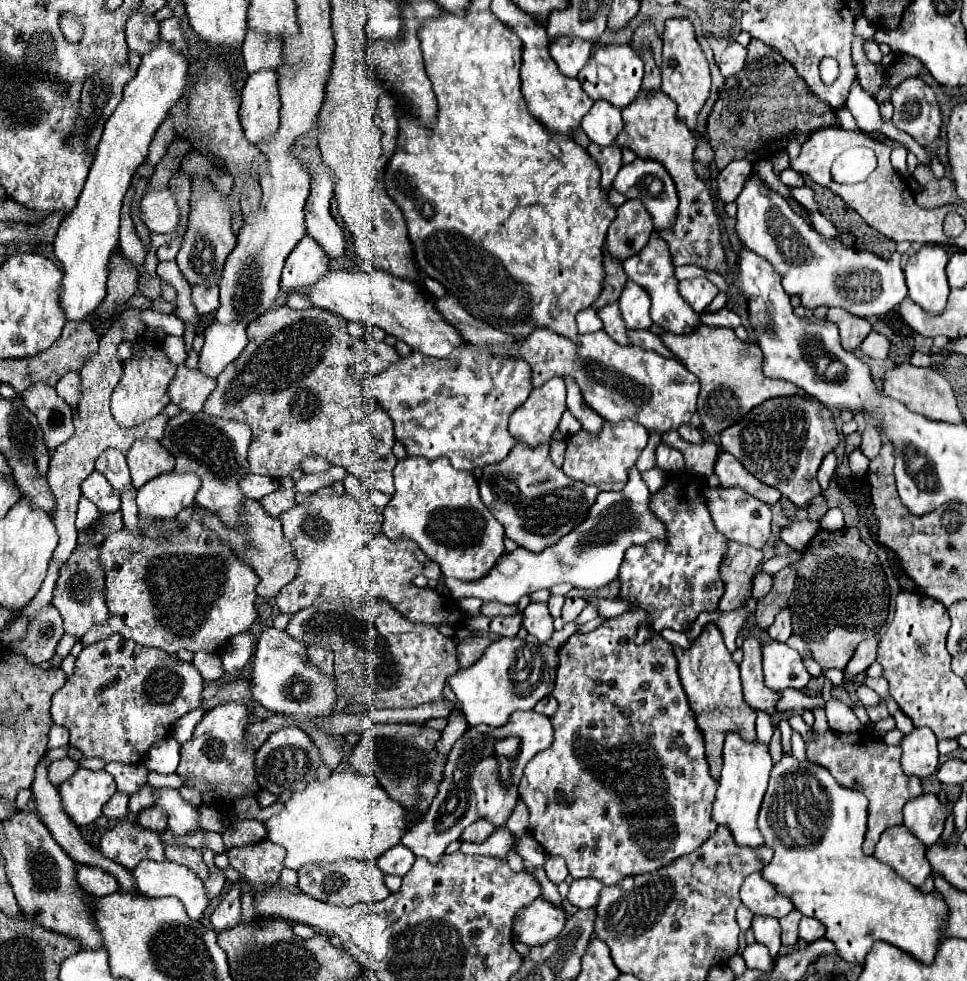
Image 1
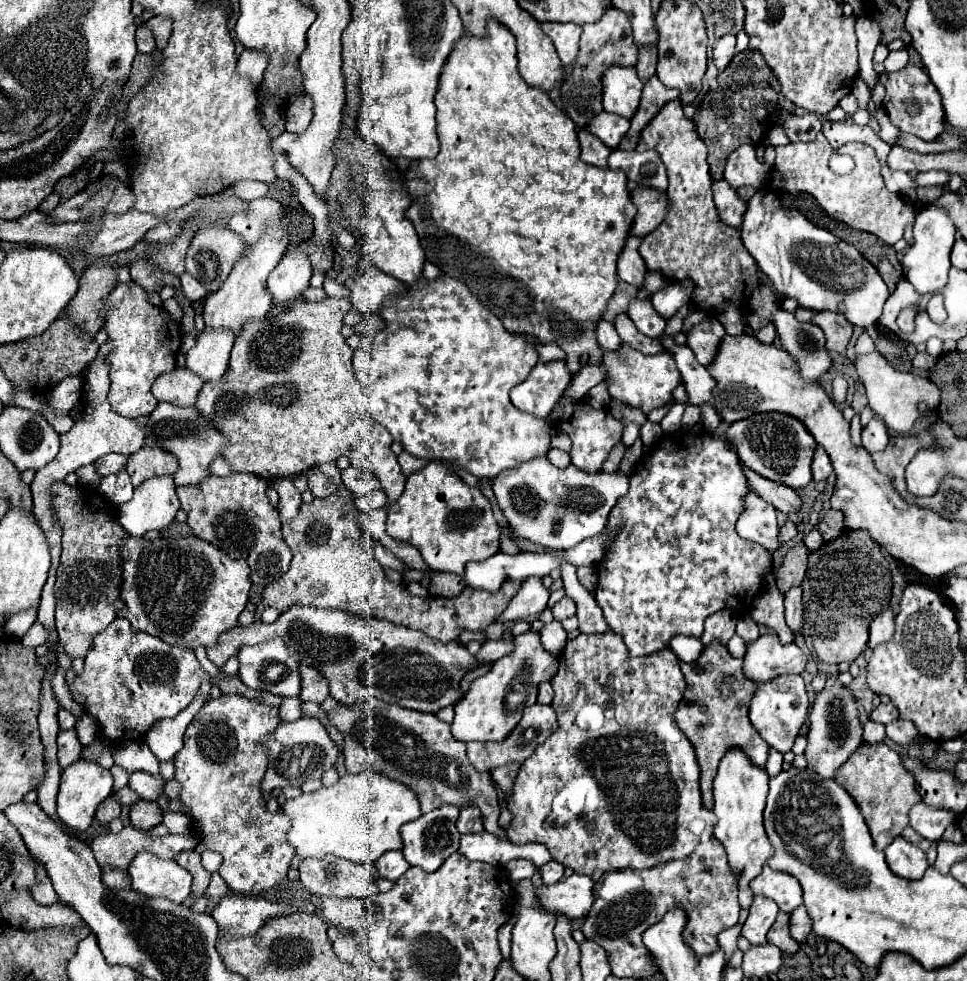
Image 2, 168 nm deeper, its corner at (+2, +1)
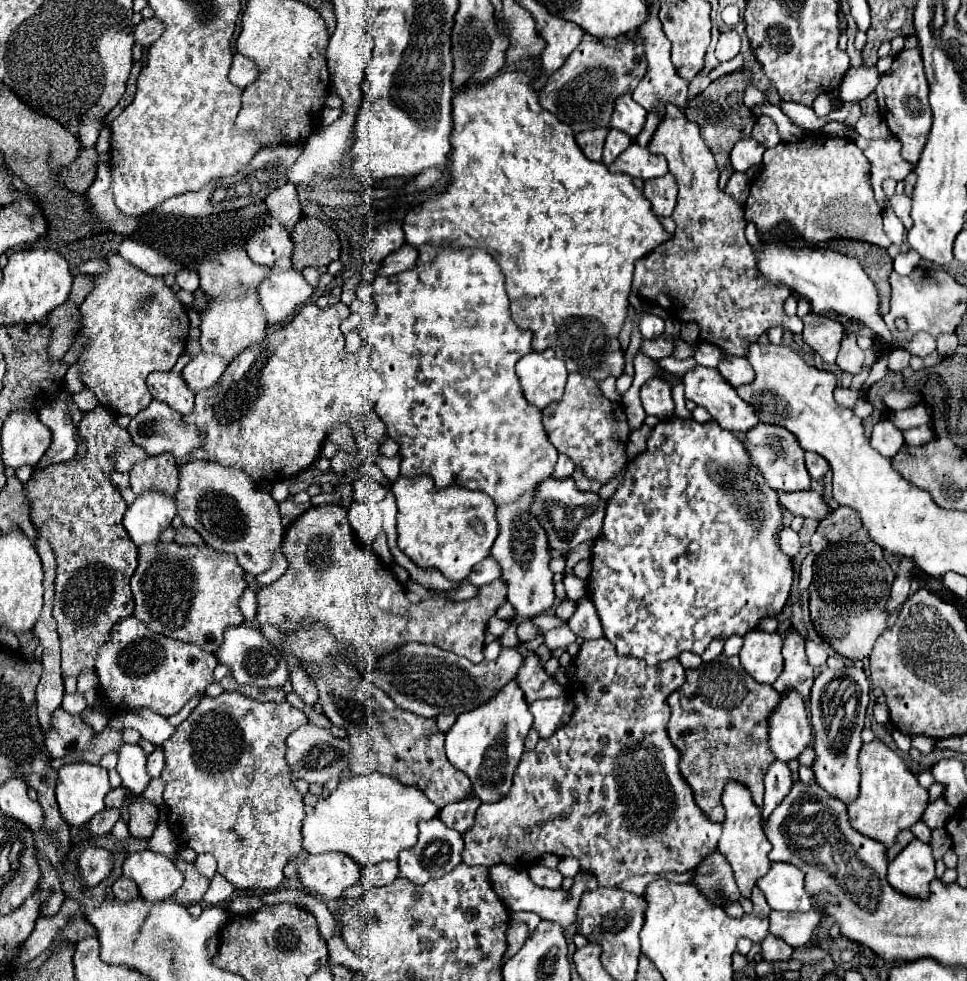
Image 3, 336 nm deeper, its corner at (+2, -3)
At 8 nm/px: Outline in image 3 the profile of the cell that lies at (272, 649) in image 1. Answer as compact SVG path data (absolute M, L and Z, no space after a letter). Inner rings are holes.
M246 625L228 627L224 633L224 643L220 645L216 655L218 655L218 661L230 669L232 677L244 685L254 685L260 689L282 687L290 677L288 663L286 663L284 655L264 639L260 629L252 629Z

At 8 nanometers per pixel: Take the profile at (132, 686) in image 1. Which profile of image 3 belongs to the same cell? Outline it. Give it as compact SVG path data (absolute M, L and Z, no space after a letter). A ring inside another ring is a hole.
M126 617L112 627L110 639L100 647L96 657L96 675L102 699L114 713L152 709L164 717L176 715L188 699L204 693L214 683L214 667L218 659L200 647L158 635L136 617Z

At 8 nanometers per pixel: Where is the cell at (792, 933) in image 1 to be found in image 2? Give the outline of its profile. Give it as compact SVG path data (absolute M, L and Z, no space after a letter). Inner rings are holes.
M778 913L766 939L768 939L768 943L776 945L780 951L784 951L788 955L794 955L798 951L798 943L790 937L790 931L788 931L788 915L786 913Z

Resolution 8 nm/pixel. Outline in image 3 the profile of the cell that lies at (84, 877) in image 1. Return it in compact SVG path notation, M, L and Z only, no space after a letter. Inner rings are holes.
M120 877L114 881L112 885L112 893L116 899L120 901L130 901L132 897L138 897L138 887L134 885L134 881L130 881L128 877Z

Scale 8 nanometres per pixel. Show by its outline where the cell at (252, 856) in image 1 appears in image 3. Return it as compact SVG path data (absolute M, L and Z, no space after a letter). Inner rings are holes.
M224 691L218 697L208 697L204 695L204 699L200 701L200 705L190 713L190 717L176 727L176 733L162 745L164 747L164 755L166 755L166 767L162 771L162 779L166 783L164 789L164 801L170 807L170 829L174 831L174 835L186 843L188 847L192 847L196 853L212 853L218 861L218 873L230 881L236 889L242 891L276 891L284 879L282 869L286 867L286 863L290 859L294 859L300 851L302 851L302 835L300 835L300 823L304 819L304 803L302 803L302 795L292 787L292 775L288 769L288 763L284 759L284 741L286 737L298 729L300 725L306 725L308 719L302 711L294 709L288 701L284 703L260 703L254 701L250 697L244 697L242 693L228 693Z

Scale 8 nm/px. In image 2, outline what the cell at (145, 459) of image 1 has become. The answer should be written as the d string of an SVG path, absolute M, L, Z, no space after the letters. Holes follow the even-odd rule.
M142 447L138 453L130 455L130 461L126 465L126 471L134 487L138 487L140 483L154 475L174 475L176 469L178 461L172 457L172 453L166 453L158 447L156 449Z

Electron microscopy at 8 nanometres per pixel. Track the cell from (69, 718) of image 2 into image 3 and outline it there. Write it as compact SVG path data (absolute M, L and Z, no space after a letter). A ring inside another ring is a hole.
M78 693L64 695L62 709L66 709L66 713L70 713L70 715L80 715L80 713L86 709L86 701L84 701L82 695L78 695Z

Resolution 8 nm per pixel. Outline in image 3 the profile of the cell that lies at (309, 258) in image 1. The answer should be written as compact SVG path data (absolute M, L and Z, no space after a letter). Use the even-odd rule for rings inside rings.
M272 269L270 277L260 283L260 301L268 319L268 327L286 323L296 309L314 293L304 275L296 269Z

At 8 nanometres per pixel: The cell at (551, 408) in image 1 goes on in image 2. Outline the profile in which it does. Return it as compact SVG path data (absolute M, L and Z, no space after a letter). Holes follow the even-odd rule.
M538 361L530 375L510 391L510 401L526 413L548 417L570 379L572 373L564 361Z

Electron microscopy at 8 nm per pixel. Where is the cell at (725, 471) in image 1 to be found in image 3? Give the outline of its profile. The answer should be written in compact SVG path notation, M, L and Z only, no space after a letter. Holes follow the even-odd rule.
M778 491L778 501L792 515L812 517L818 521L828 515L828 505L816 491L798 491L798 493L780 493Z

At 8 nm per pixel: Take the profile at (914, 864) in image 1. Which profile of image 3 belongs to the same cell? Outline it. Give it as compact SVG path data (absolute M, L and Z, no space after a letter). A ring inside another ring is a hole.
M914 839L888 865L888 883L912 897L926 897L928 883L934 879L934 857L928 843Z

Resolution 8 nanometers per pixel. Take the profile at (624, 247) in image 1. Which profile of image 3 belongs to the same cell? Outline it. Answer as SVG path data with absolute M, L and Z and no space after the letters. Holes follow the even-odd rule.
M668 173L658 179L648 179L644 183L644 195L652 203L652 211L656 217L670 217L676 207L676 181Z

